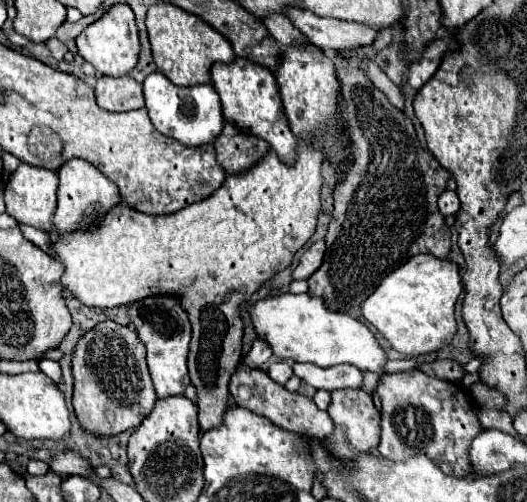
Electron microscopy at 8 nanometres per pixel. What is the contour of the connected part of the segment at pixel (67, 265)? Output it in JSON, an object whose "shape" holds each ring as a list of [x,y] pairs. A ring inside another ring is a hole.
{"shape":[[[304,136],[298,138],[296,160],[292,164],[284,164],[270,148],[266,156],[256,162],[256,166],[238,174],[228,174],[226,182],[216,192],[212,192],[212,196],[174,214],[142,214],[134,208],[128,208],[124,202],[118,202],[96,224],[88,224],[74,232],[56,234],[56,240],[52,242],[56,258],[64,264],[64,276],[60,282],[82,304],[114,308],[154,294],[174,294],[182,298],[182,306],[188,310],[192,322],[188,370],[190,380],[198,390],[196,404],[200,434],[218,428],[224,422],[224,412],[228,408],[230,396],[228,382],[242,360],[242,304],[248,300],[248,296],[256,294],[258,288],[276,272],[288,268],[294,254],[310,240],[316,230],[316,220],[320,214],[320,190],[324,182],[324,160],[326,154],[316,144],[316,140]]]}

